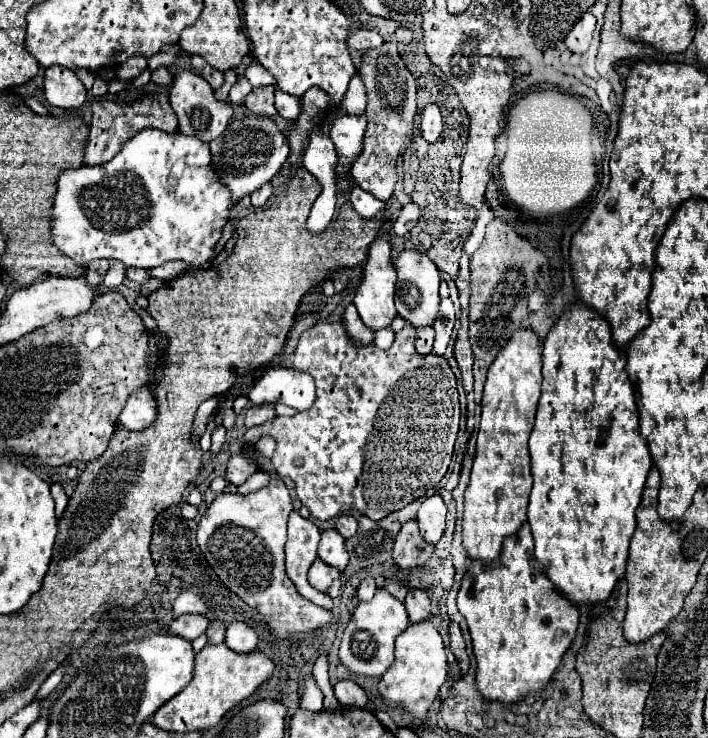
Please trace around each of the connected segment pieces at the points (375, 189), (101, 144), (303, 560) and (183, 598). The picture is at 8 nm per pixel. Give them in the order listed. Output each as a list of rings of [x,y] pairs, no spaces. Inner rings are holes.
[[[383,43],[379,49],[369,49],[361,57],[357,73],[367,89],[367,135],[363,155],[351,167],[351,177],[361,189],[387,201],[395,191],[399,159],[407,149],[411,149],[415,139],[417,83],[401,61],[395,43]]]
[[[157,93],[147,99],[139,99],[133,103],[113,103],[113,101],[95,101],[93,103],[93,121],[89,127],[87,147],[85,147],[85,165],[103,165],[111,161],[121,147],[133,139],[143,129],[159,129],[167,133],[177,131],[177,117],[169,105],[169,97],[165,93]]]
[[[291,511],[289,537],[285,545],[287,575],[305,599],[313,601],[319,607],[333,609],[333,599],[315,591],[307,581],[307,571],[311,563],[317,559],[317,543],[319,543],[319,529],[309,519],[303,519],[297,511]]]
[[[179,595],[173,603],[173,617],[185,615],[185,613],[209,613],[209,609],[205,607],[205,603],[197,597],[197,595]]]

